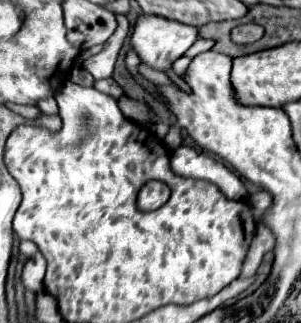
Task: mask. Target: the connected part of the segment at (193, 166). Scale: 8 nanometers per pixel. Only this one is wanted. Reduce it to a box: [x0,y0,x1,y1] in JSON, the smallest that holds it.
[171,146,247,200]

